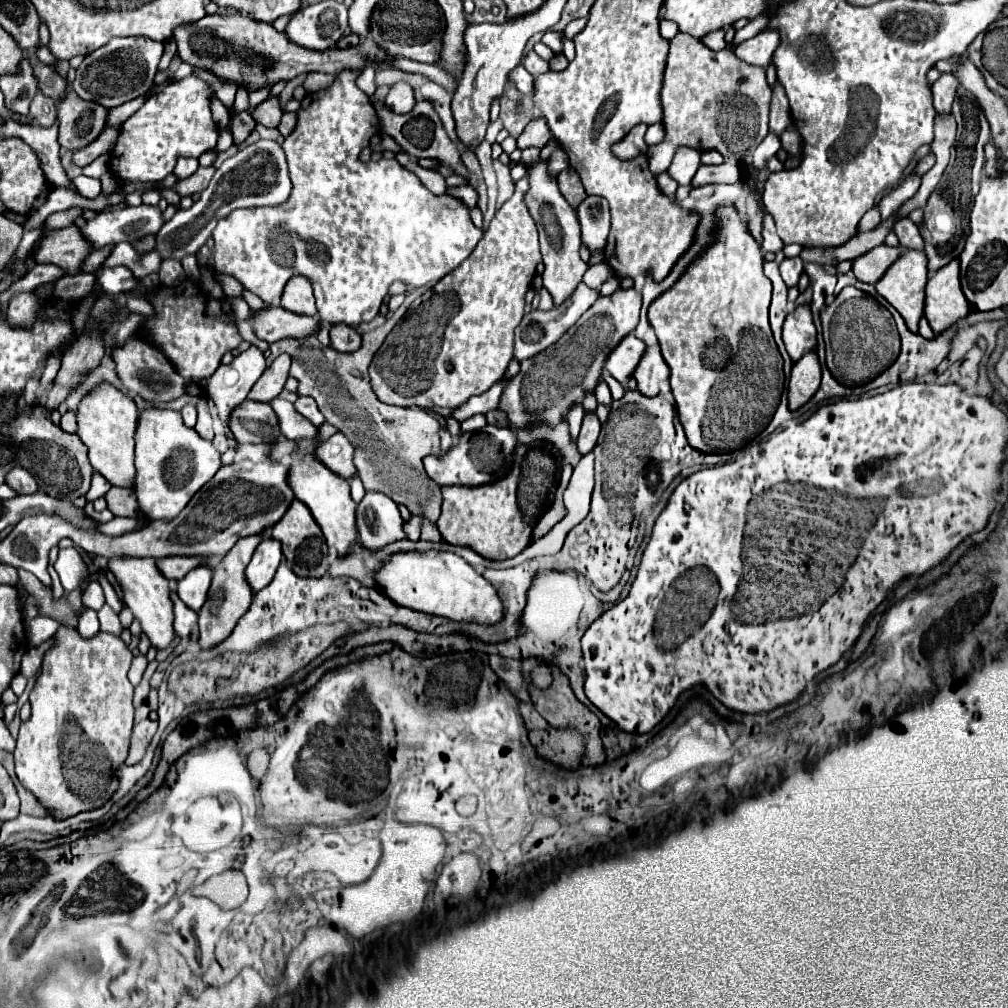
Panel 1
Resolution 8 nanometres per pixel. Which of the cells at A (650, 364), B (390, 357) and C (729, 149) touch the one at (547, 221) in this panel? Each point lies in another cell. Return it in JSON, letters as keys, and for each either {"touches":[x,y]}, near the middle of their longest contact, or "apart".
{"A":"apart","B":{"touches":[533,218]},"C":"apart"}

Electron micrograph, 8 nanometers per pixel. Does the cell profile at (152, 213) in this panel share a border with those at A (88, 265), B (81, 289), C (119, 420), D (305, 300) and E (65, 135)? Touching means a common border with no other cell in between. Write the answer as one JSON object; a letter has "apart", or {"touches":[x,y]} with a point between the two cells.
{"A":{"touches":[104,246]},"B":"apart","C":"apart","D":"apart","E":"apart"}

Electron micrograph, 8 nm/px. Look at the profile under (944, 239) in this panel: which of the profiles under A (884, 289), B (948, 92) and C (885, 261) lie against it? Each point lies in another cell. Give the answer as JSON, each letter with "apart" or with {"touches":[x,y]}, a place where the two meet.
{"A":{"touches":[927,261]},"B":{"touches":[953,99]},"C":"apart"}

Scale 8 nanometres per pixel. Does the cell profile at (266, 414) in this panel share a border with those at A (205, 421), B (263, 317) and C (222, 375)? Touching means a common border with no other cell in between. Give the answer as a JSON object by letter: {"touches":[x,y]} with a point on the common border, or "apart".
{"A":"apart","B":"apart","C":{"touches":[229,419]}}

